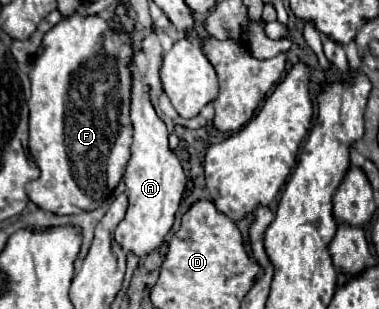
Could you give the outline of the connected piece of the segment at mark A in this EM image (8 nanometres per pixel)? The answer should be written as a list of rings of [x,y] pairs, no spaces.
[[[132,47],[132,59],[128,67],[132,73],[130,121],[134,127],[134,143],[132,143],[132,157],[124,169],[124,183],[130,205],[126,217],[120,221],[120,225],[114,231],[114,239],[122,245],[124,251],[130,251],[134,255],[148,255],[162,245],[164,237],[174,225],[174,215],[180,207],[186,189],[186,175],[178,157],[168,147],[168,129],[150,101],[150,87],[142,83],[134,55],[136,49]]]

